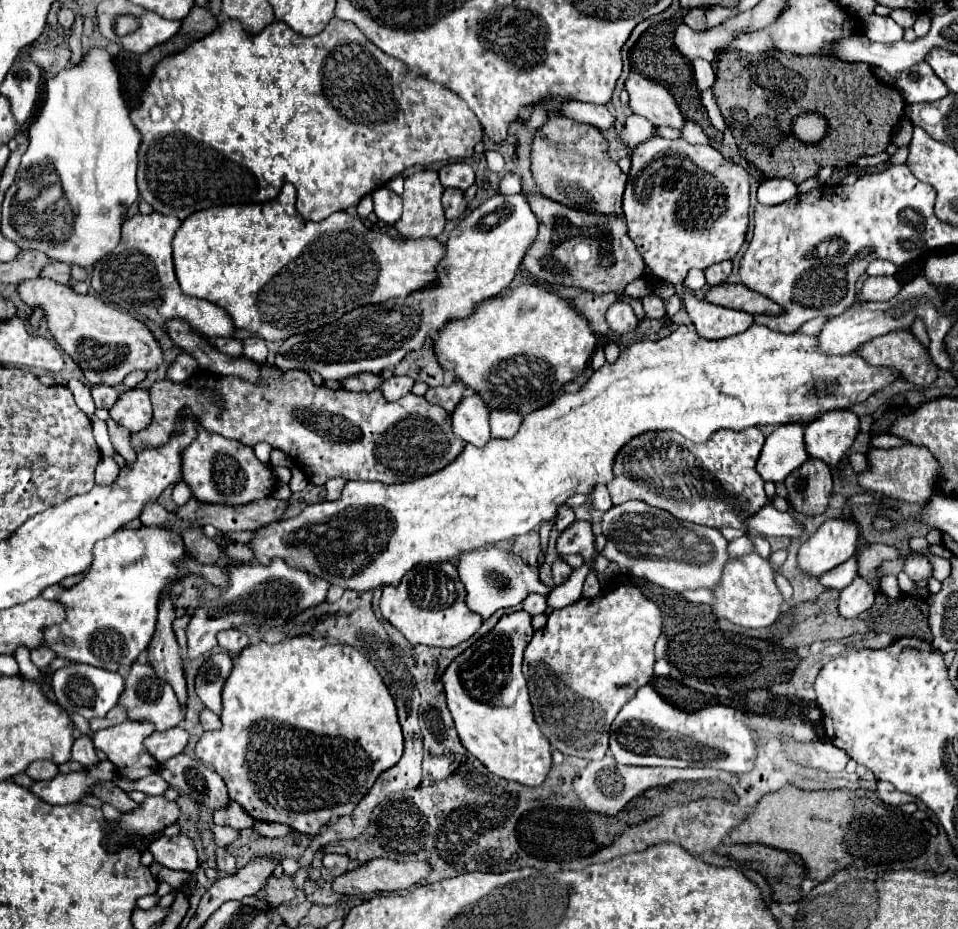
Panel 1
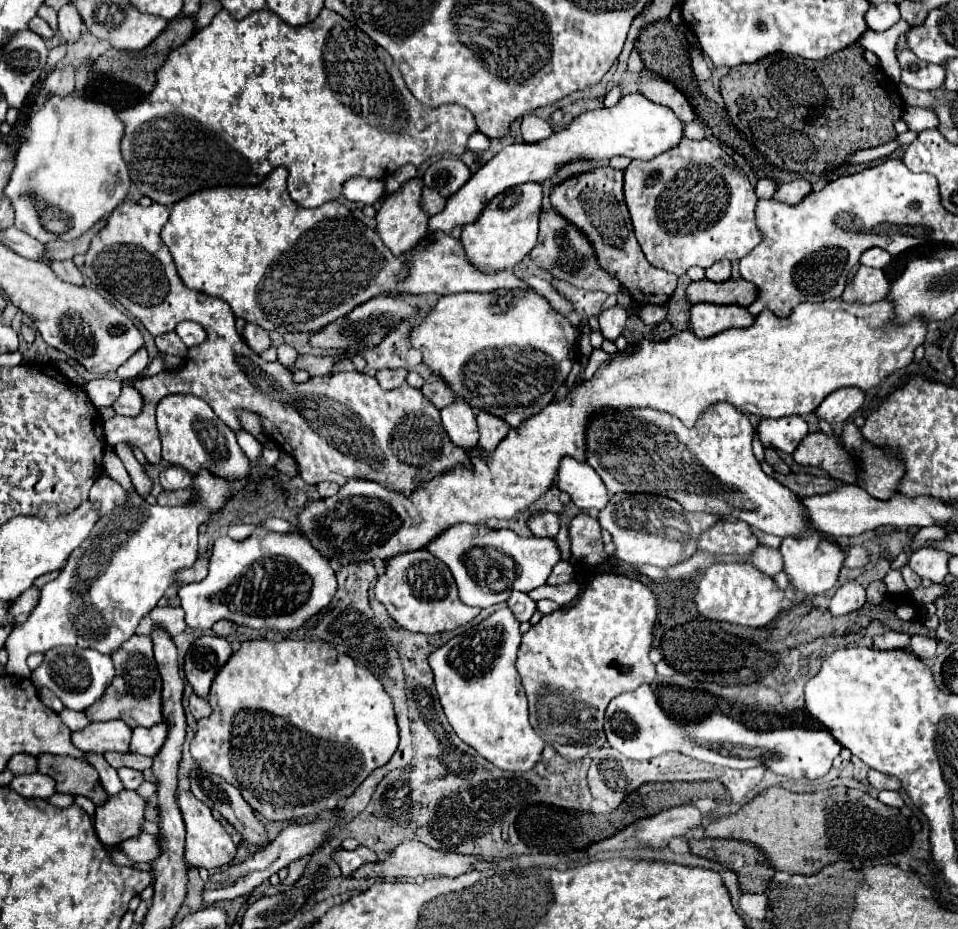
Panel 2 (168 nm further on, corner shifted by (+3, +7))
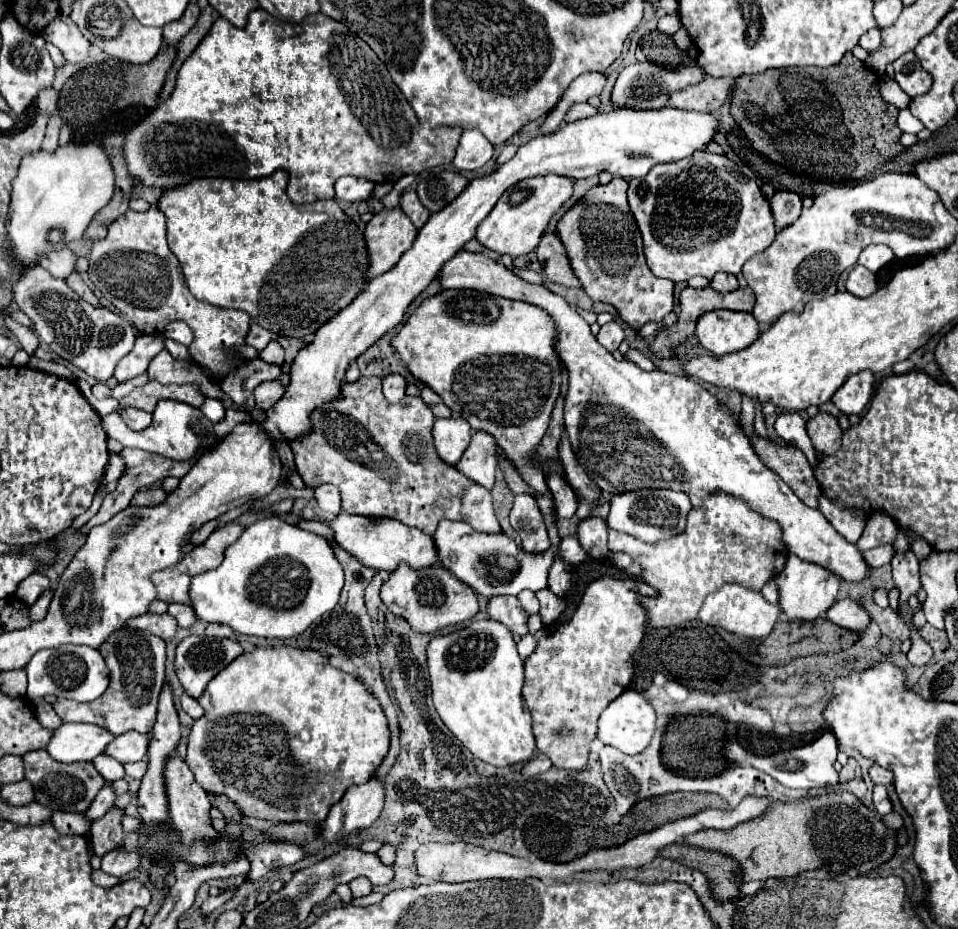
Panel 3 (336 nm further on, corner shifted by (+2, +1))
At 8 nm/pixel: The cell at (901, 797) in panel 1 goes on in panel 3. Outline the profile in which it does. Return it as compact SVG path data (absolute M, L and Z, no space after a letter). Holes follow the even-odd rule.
M875 763L869 769L869 777L871 777L873 783L881 783L881 785L891 785L893 783L893 773L887 771L881 765L875 765Z

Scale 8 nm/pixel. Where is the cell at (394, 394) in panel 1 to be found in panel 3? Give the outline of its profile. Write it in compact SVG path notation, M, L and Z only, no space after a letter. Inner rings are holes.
M401 375L383 377L383 395L389 403L399 403L405 397L405 379Z

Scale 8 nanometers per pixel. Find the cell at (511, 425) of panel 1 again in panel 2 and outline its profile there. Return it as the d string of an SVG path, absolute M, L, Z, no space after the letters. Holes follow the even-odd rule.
M478 413L478 431L480 431L480 447L492 451L508 433L508 423L504 419L496 419L496 415Z

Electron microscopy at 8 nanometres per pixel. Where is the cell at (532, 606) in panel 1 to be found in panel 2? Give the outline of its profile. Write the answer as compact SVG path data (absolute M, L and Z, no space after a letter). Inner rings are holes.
M514 591L508 599L508 607L512 609L512 613L516 615L518 621L530 621L530 617L536 611L536 603L526 595L526 593L518 593Z

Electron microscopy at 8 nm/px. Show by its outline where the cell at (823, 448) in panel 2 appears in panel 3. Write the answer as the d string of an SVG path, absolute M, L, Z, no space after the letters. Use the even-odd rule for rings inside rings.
M819 411L815 417L807 421L807 431L813 441L813 447L825 455L833 455L841 447L841 427L837 423L837 417L831 413Z

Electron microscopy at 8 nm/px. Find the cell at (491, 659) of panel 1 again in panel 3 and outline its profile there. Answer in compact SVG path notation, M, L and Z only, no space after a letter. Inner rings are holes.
M483 619L473 621L471 625L453 631L449 635L437 635L427 645L427 665L431 677L431 695L433 705L455 737L481 761L507 767L515 763L525 763L533 757L535 737L531 733L531 713L525 707L521 689L523 689L523 661L517 655L517 645L509 629L497 621Z

